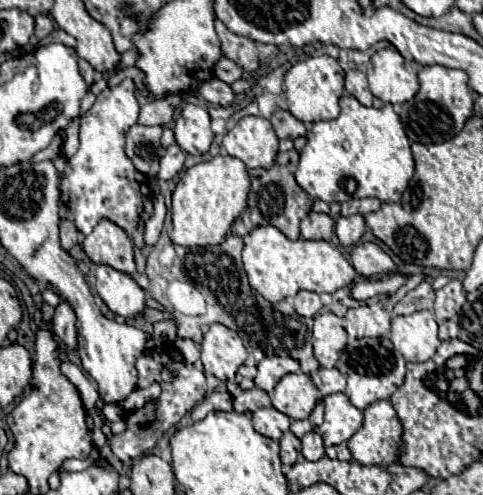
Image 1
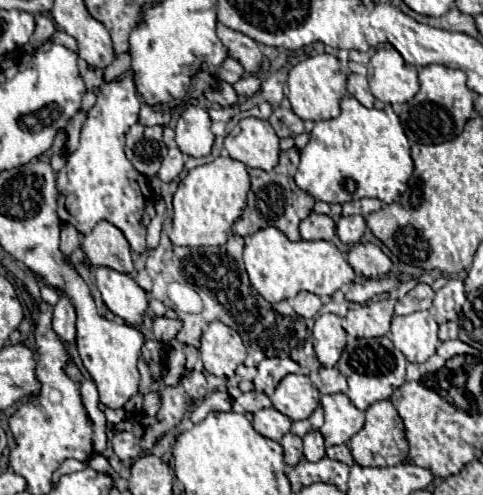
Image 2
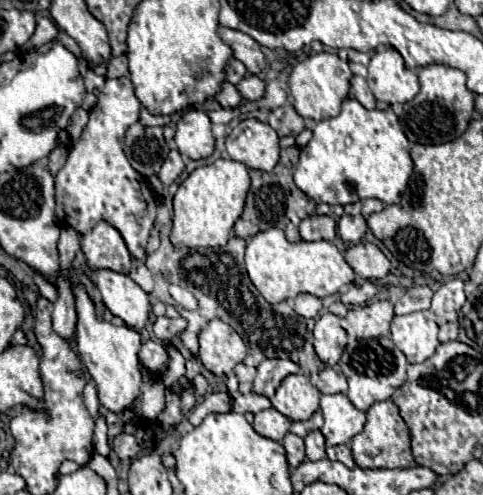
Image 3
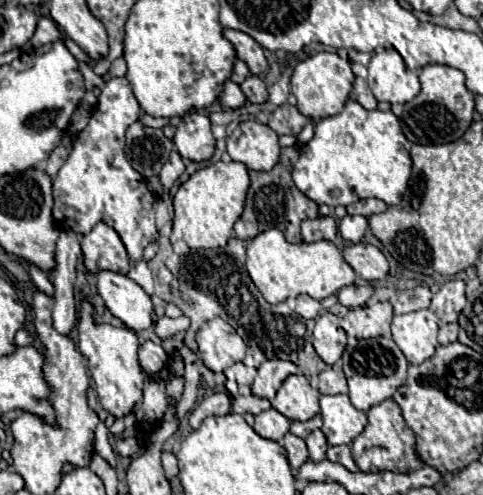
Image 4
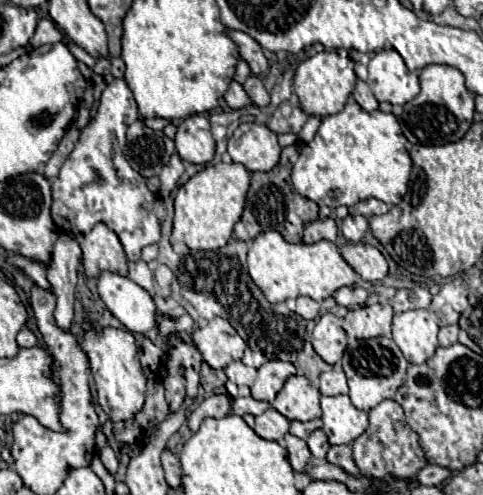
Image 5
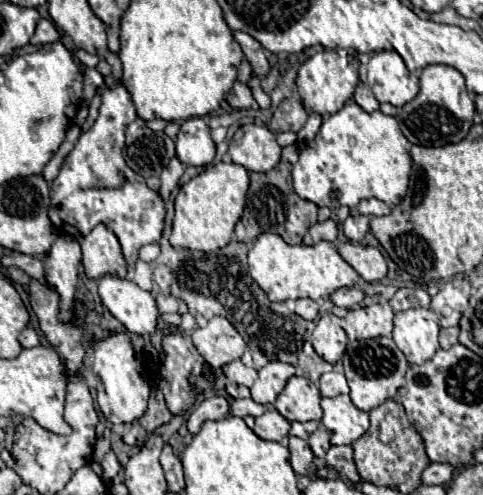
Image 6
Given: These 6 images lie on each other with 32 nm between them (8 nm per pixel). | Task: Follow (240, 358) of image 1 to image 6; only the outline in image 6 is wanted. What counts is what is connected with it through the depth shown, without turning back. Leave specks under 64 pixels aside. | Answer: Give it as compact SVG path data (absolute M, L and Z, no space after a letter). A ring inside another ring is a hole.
M214 316L208 320L204 328L196 328L190 334L192 344L196 346L198 354L212 366L222 368L232 360L244 354L246 342L236 332L236 328L222 316Z

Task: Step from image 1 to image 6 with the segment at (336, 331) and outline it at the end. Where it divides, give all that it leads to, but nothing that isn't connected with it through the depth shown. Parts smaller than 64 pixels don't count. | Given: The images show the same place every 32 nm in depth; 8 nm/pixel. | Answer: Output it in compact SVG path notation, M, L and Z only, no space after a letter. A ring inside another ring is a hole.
M326 314L316 322L312 346L326 362L334 364L346 350L346 332L338 324L334 324L330 316L332 314Z

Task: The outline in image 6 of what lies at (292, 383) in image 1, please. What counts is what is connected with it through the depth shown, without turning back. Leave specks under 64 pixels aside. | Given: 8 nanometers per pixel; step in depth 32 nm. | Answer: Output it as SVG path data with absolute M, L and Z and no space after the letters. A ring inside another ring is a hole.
M292 376L276 398L274 408L288 422L306 422L306 420L322 420L320 408L320 392L314 382L304 376Z

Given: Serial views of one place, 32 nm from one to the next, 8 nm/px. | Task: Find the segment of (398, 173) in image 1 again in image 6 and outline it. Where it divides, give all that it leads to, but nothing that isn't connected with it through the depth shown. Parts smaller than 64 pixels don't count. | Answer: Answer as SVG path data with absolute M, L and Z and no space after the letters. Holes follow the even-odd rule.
M348 100L342 110L324 120L316 138L300 150L300 160L292 170L294 192L304 200L314 202L316 206L326 206L330 210L336 210L340 206L352 208L364 198L378 198L388 206L396 206L408 190L408 176L412 168L410 148L412 144L400 132L396 118L382 114L380 110L368 114L354 100Z

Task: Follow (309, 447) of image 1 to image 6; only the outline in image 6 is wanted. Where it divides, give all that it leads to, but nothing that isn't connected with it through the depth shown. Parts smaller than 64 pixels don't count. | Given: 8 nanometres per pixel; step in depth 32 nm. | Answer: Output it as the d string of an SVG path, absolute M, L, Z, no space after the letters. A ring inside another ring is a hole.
M318 426L318 430L310 434L308 444L310 444L310 448L312 448L314 456L316 456L318 460L322 460L322 458L326 456L328 448L332 446L332 444L330 444L330 434L328 434L328 430L326 430L324 426Z

